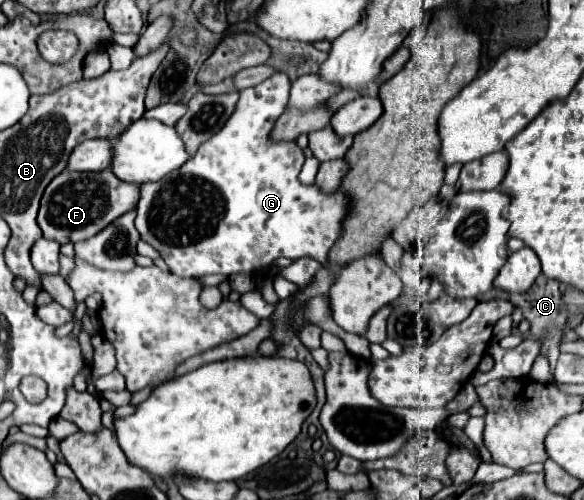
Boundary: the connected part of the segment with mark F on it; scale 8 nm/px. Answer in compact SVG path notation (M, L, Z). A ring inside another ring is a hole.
M63 170L51 180L41 198L41 208L37 214L37 224L43 230L43 238L55 240L59 244L81 242L99 234L105 226L117 220L121 214L135 210L141 198L141 188L131 182L121 182L111 170L103 172L73 172Z

